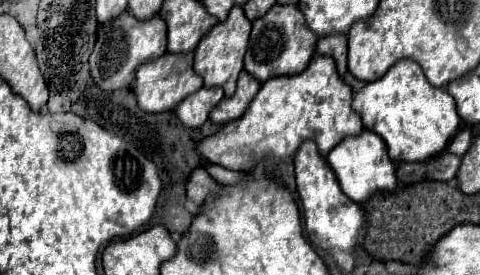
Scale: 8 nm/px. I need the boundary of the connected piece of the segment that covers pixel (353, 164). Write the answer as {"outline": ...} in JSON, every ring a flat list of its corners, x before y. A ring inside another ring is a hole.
{"outline":[[363,129,359,135,353,135,349,139,345,137,337,147,329,151,327,161,333,167,343,193,355,203,363,203,365,197,369,197,369,193,375,193,375,189,393,191,397,185,395,165,387,155,385,141,381,141,377,133,371,133,367,129]]}

